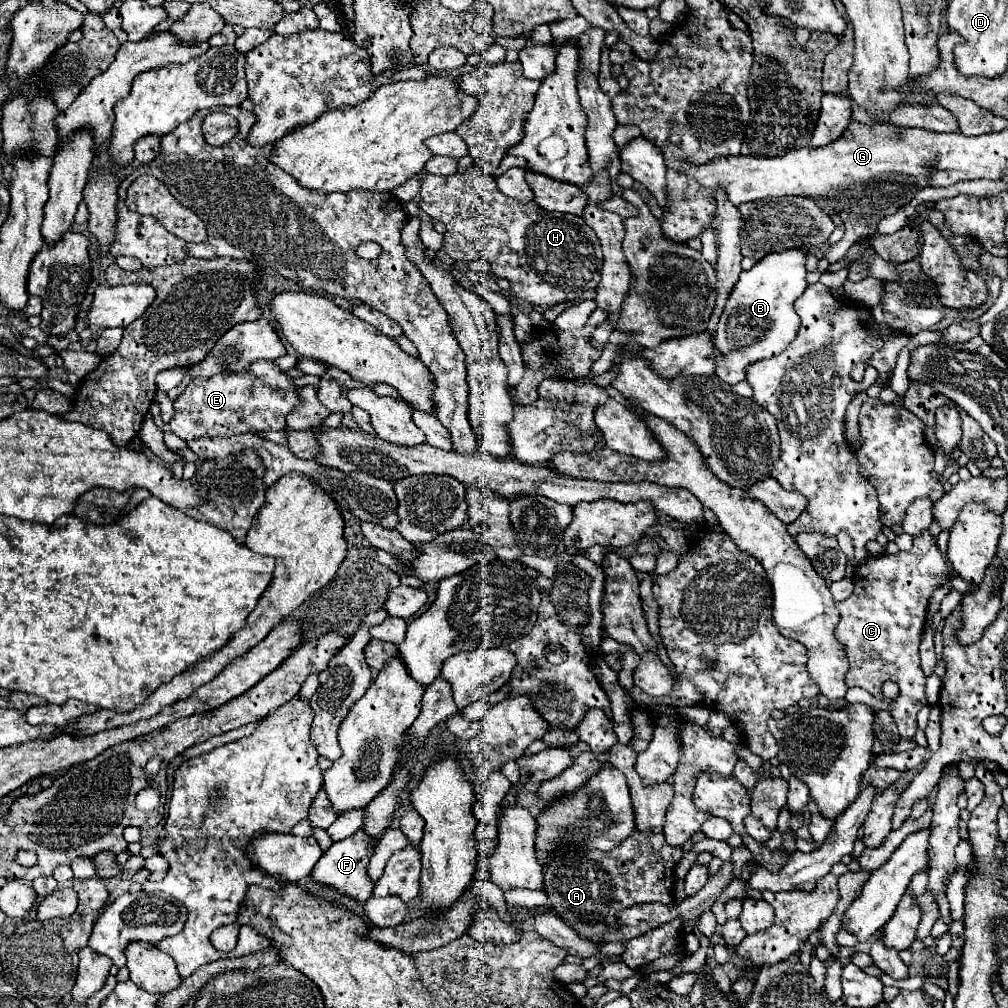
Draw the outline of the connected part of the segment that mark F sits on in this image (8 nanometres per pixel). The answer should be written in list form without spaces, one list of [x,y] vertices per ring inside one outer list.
[[[359,828],[353,836],[347,836],[329,846],[329,850],[319,858],[319,862],[313,868],[313,880],[325,882],[343,894],[349,894],[351,898],[365,902],[373,894],[373,886],[375,886],[371,876],[367,874],[367,864],[373,858],[373,854],[375,854],[375,838],[367,836],[367,832]]]

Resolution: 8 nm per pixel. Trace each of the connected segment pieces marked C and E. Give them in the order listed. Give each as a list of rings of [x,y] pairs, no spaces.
[[[925,530],[913,538],[913,548],[909,552],[899,552],[895,556],[885,554],[861,562],[855,570],[853,594],[837,602],[840,620],[835,636],[845,646],[849,658],[847,686],[859,686],[875,698],[883,698],[883,682],[897,682],[899,698],[891,702],[889,712],[905,740],[913,740],[917,732],[917,712],[927,704],[925,674],[919,664],[919,640],[927,618],[927,604],[933,590],[951,574],[953,570],[939,552],[937,540]]]
[[[257,360],[245,372],[221,372],[211,378],[197,376],[183,394],[173,402],[175,414],[169,422],[173,434],[185,440],[235,436],[245,432],[269,432],[285,430],[285,418],[299,406],[299,386],[293,384],[293,376],[283,372],[275,362]]]

